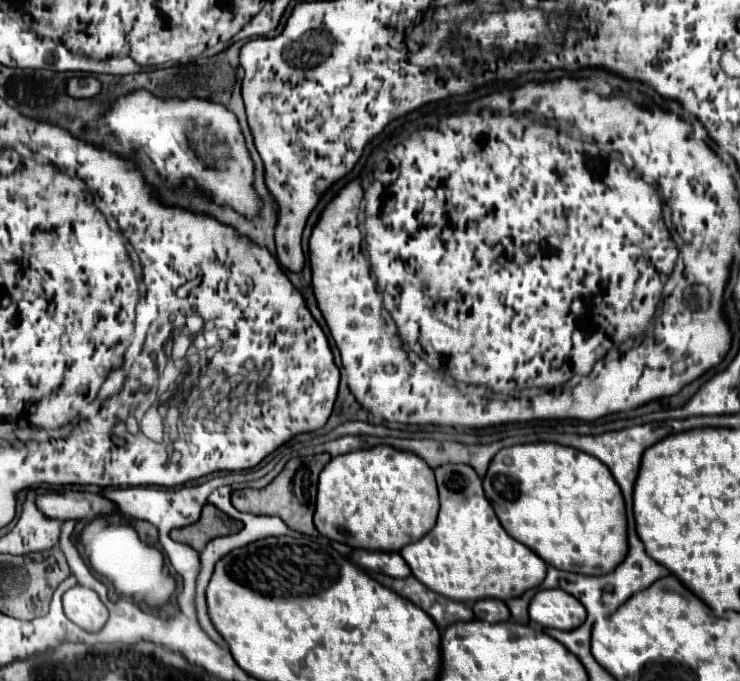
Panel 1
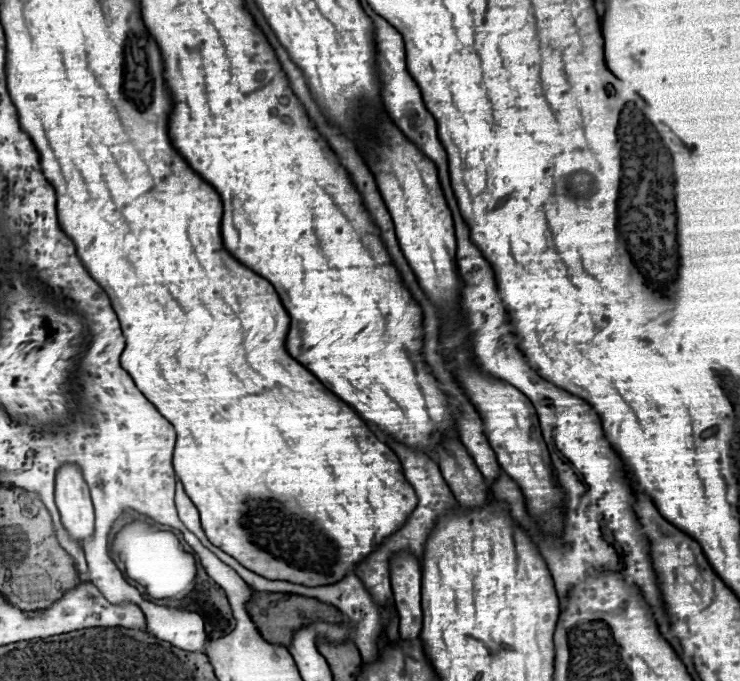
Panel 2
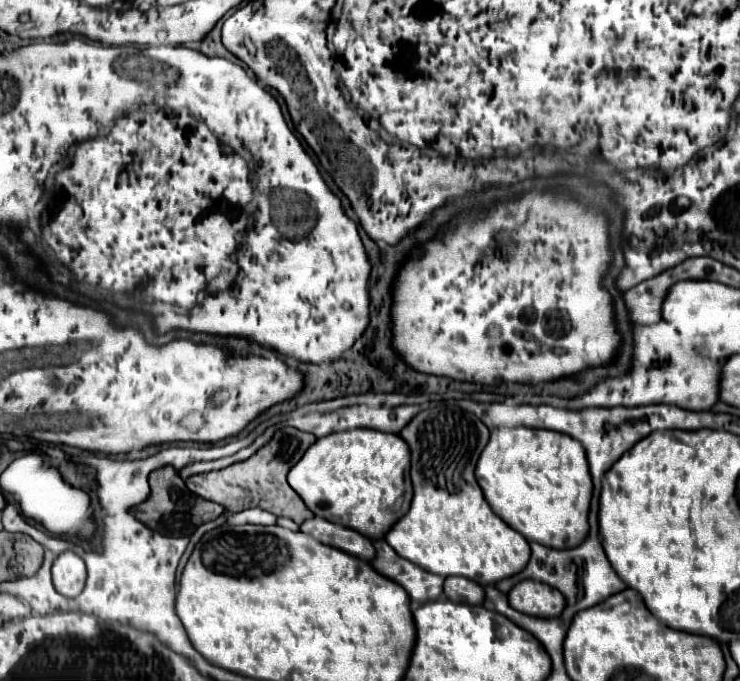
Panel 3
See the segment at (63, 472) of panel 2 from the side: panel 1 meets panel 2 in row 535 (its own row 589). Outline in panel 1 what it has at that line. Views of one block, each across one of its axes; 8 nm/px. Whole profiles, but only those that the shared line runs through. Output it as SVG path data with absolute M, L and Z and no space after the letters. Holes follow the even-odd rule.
M76 584L68 592L64 592L62 602L66 616L88 632L98 632L108 620L108 610L92 588Z

